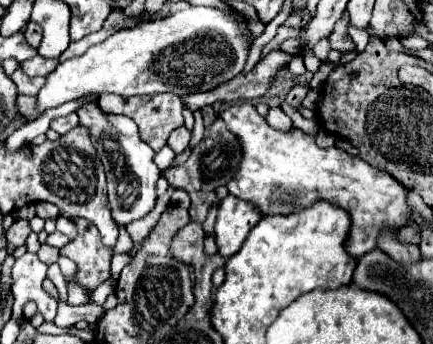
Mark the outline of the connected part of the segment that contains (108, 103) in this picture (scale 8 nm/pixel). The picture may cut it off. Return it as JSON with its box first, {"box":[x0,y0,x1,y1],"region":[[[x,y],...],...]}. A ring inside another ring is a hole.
{"box":[99,94,183,150],"region":[[[101,94],[99,98],[99,106],[101,110],[105,112],[113,112],[113,114],[125,114],[129,118],[133,118],[139,126],[139,134],[141,138],[153,148],[153,150],[159,150],[167,144],[167,138],[169,134],[179,128],[183,124],[183,102],[181,102],[181,96],[177,94],[151,94],[151,96],[119,96],[119,94]]]}

